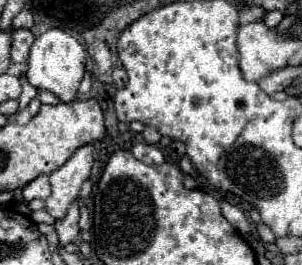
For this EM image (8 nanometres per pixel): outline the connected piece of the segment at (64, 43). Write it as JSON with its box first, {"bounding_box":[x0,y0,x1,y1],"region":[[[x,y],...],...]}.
{"bounding_box":[27,28,85,102],"region":[[[49,28],[39,38],[35,38],[27,61],[27,80],[39,88],[55,94],[61,102],[73,102],[77,96],[79,82],[85,74],[85,48],[65,30],[61,28]]]}

